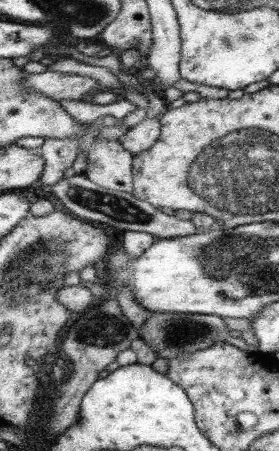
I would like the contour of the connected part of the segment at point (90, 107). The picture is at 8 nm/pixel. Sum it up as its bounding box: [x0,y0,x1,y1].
[58,97,138,125]

